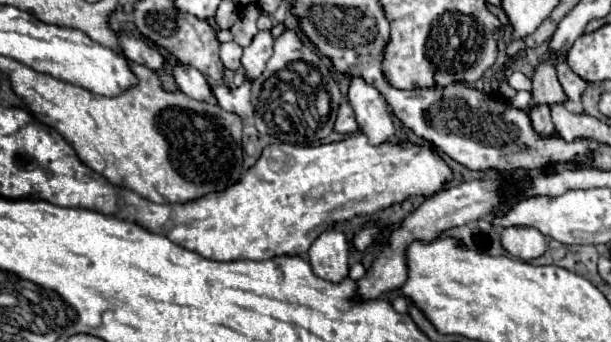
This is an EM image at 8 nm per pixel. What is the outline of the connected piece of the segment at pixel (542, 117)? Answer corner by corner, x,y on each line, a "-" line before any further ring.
531,106
531,122
533,122
533,128
541,134
541,136
549,136
549,134
555,134
555,128
553,128
553,122
551,122
551,116
549,116
549,106

